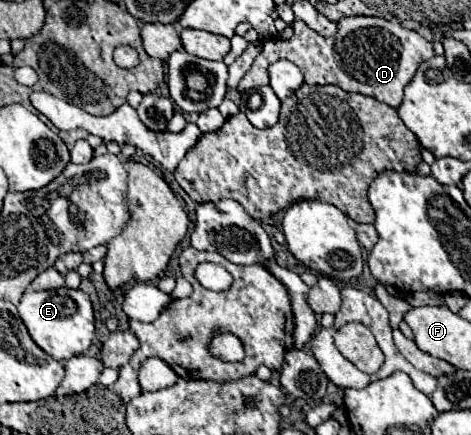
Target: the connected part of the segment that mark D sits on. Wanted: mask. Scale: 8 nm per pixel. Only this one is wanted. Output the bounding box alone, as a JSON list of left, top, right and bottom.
[238,17,434,109]

